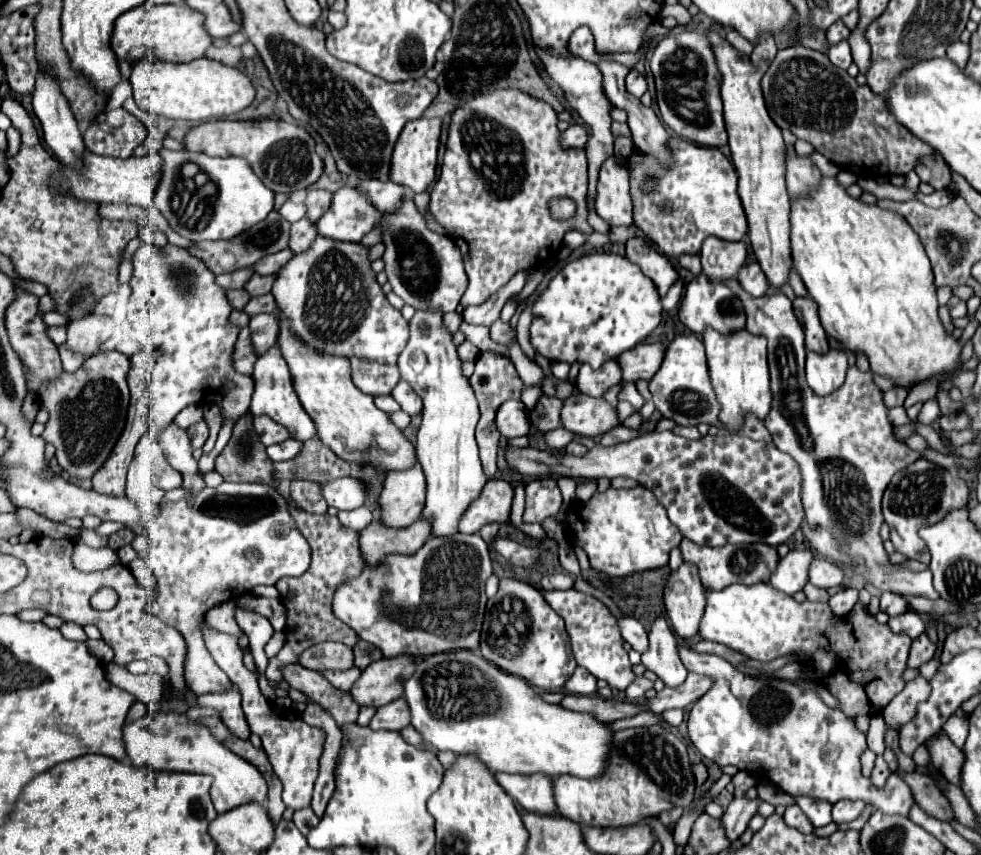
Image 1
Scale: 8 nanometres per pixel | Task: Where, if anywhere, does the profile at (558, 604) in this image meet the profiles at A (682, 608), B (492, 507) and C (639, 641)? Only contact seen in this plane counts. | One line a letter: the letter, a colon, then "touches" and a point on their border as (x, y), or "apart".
A: apart
B: apart
C: touches (619, 629)

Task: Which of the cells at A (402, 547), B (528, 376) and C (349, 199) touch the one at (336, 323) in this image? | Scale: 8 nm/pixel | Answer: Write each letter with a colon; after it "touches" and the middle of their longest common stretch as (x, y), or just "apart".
A: apart
B: apart
C: touches (337, 241)

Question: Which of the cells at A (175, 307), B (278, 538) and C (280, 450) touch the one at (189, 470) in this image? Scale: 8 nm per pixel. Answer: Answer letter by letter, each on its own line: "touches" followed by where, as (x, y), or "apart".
A: touches (164, 428)
B: touches (197, 492)
C: apart

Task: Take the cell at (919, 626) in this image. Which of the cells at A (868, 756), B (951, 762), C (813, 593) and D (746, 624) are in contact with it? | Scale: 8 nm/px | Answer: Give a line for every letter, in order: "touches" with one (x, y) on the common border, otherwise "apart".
A: apart
B: apart
C: apart
D: touches (898, 633)

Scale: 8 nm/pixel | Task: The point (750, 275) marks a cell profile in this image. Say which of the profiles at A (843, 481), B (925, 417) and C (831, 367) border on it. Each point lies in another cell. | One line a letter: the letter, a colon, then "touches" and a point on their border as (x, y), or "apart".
A: touches (749, 293)
B: apart
C: apart

